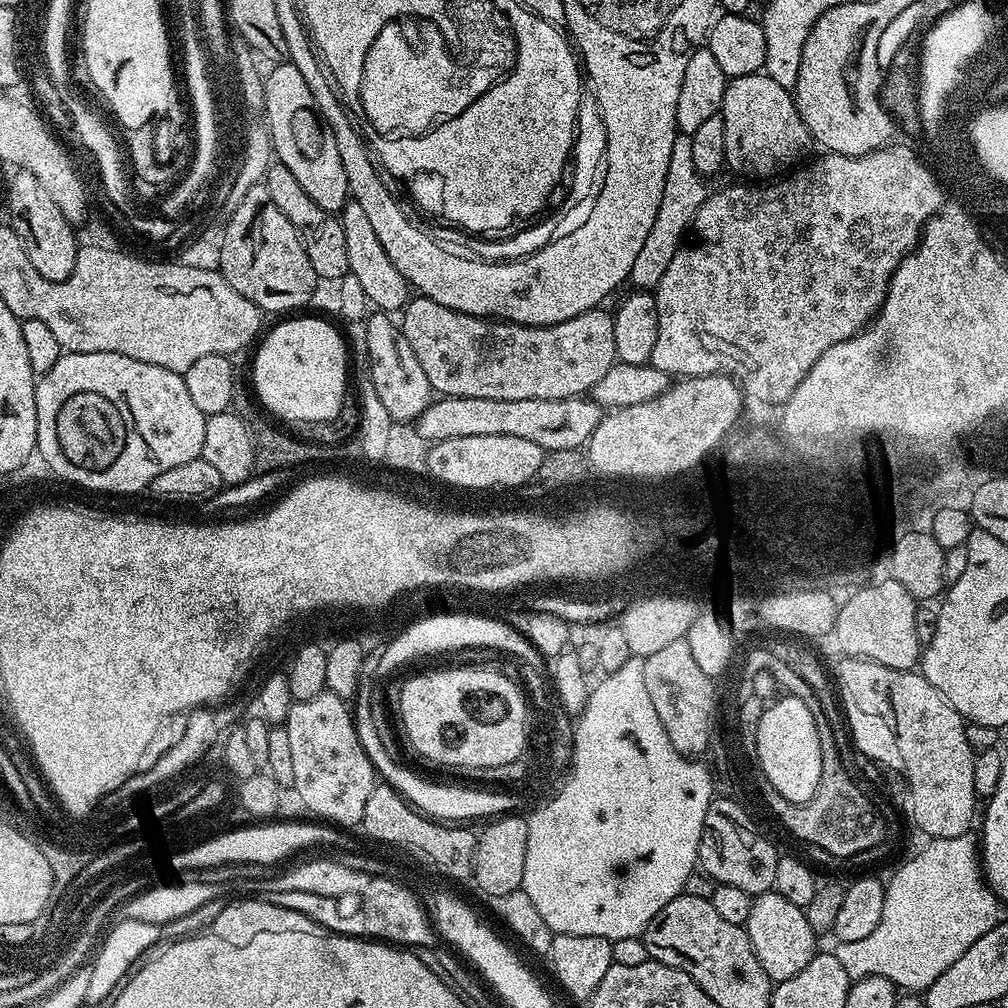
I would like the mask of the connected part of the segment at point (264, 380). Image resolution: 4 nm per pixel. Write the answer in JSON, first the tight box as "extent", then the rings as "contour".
{"extent":[250,316,348,425],"contour":[[[299,316],[281,319],[284,321],[259,341],[260,349],[252,360],[250,377],[255,399],[261,405],[264,403],[274,415],[295,420],[297,425],[335,421],[346,399],[344,391],[348,388],[345,337],[342,332],[340,337],[334,325],[316,316]]]}

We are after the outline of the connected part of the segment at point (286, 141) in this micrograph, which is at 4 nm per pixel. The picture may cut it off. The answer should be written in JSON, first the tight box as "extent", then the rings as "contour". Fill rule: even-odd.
{"extent":[262,62,350,213],"contour":[[[280,62],[269,68],[272,69],[264,76],[265,106],[262,116],[269,132],[271,151],[276,151],[275,159],[284,164],[290,174],[294,174],[302,190],[306,190],[306,194],[310,194],[322,210],[339,213],[350,197],[346,169],[342,167],[334,130],[324,121],[324,115],[318,110],[314,94],[310,94],[310,86],[306,86],[298,66]]]}

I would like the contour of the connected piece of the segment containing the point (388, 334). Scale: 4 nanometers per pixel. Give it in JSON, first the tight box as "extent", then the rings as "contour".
{"extent":[363,311,432,423],"contour":[[[373,311],[365,321],[363,343],[368,354],[367,377],[374,384],[376,393],[385,409],[388,410],[393,423],[413,423],[432,401],[429,378],[423,373],[417,355],[410,347],[410,342],[406,341],[399,325],[389,313]]]}

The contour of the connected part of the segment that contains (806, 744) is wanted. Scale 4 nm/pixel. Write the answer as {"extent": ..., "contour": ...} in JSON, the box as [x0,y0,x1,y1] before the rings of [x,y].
{"extent":[756,694,822,804],"contour":[[[787,694],[781,695],[781,700],[776,700],[767,705],[763,713],[760,714],[760,721],[756,728],[756,754],[758,756],[758,762],[761,764],[761,768],[764,771],[766,778],[773,784],[774,789],[782,796],[782,798],[788,799],[792,803],[805,804],[810,802],[810,798],[814,798],[814,790],[818,790],[820,779],[822,778],[822,751],[819,746],[818,729],[814,724],[814,716],[810,714],[806,708],[804,702],[794,696]]]}

